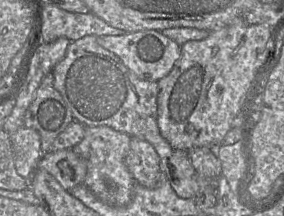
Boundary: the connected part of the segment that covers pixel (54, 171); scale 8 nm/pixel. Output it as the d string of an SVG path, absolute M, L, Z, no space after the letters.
M73 149L51 151L42 156L38 169L51 174L66 189L81 185L87 173L87 163Z

